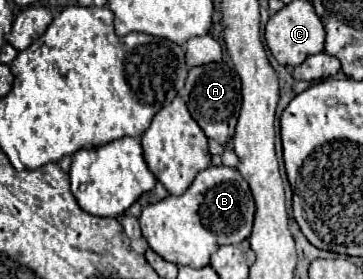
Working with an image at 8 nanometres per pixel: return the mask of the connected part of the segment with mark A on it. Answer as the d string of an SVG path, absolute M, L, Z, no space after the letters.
M224 61L192 67L188 71L188 79L186 79L186 87L182 91L182 99L186 101L190 115L202 127L206 137L218 141L220 145L230 143L230 139L234 135L236 121L238 121L240 105L242 105L240 79L238 79L238 75L232 67L228 67Z

